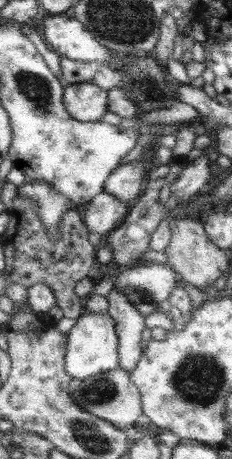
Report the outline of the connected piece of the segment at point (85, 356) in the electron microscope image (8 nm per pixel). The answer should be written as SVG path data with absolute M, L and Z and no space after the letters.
M84 312L67 335L69 336L69 346L67 346L66 353L66 368L75 382L83 381L101 372L114 370L120 366L116 324L108 312Z

